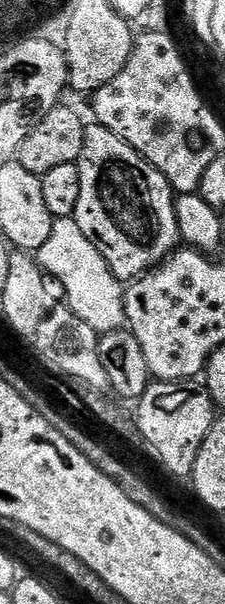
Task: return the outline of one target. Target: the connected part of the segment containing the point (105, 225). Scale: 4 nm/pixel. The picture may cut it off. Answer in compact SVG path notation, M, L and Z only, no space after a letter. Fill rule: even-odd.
M97 123L86 125L84 145L77 159L80 171L80 200L76 203L74 222L84 231L86 238L92 242L92 247L104 255L112 275L118 281L129 283L143 277L151 269L158 268L179 244L178 224L174 203L176 194L170 188L168 179L156 171L142 158L120 135L112 135L108 127Z

